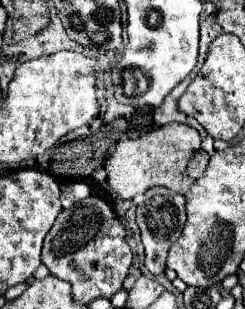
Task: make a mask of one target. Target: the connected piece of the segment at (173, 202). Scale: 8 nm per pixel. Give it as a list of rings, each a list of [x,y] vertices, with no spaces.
[[[153,186],[151,190],[143,192],[135,200],[137,206],[137,224],[141,230],[141,240],[145,246],[145,266],[153,276],[163,276],[165,272],[165,258],[169,246],[181,236],[185,226],[185,196],[167,190],[163,186]]]

